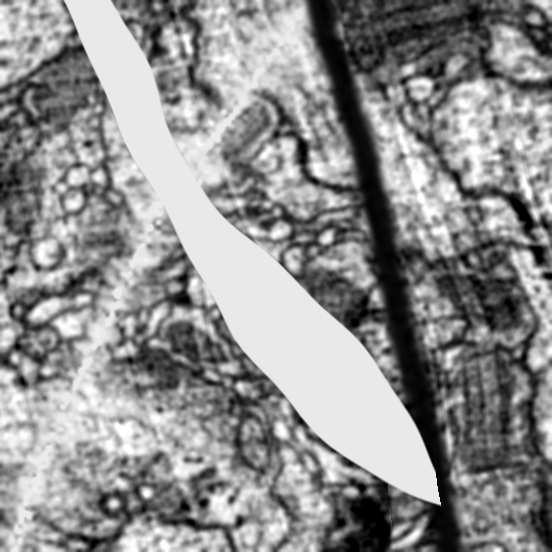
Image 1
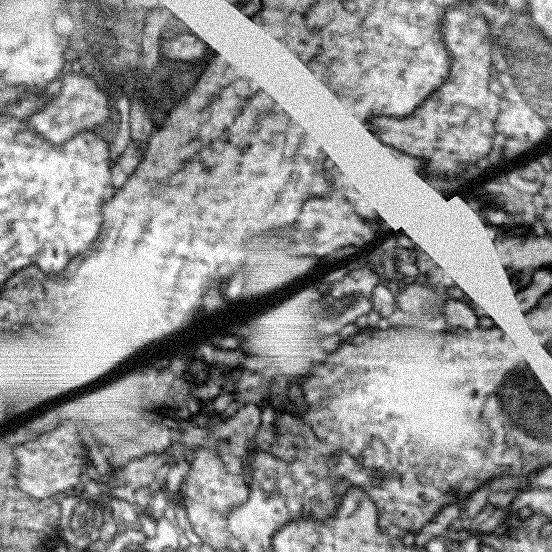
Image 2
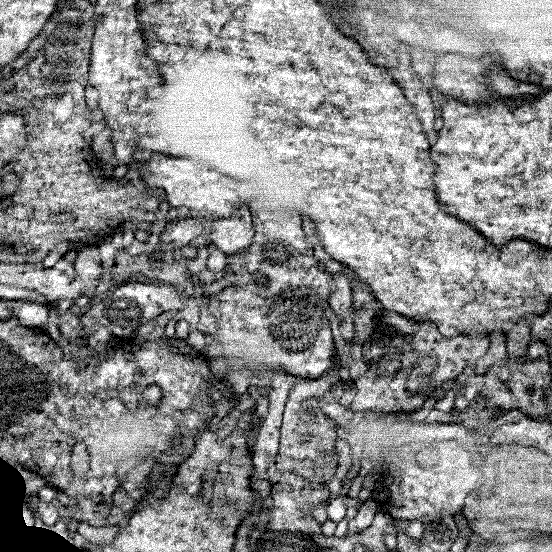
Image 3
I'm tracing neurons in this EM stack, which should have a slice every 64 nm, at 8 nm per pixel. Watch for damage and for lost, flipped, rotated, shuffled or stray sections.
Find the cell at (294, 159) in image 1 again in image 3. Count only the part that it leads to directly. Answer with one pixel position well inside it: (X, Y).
(191, 182)

